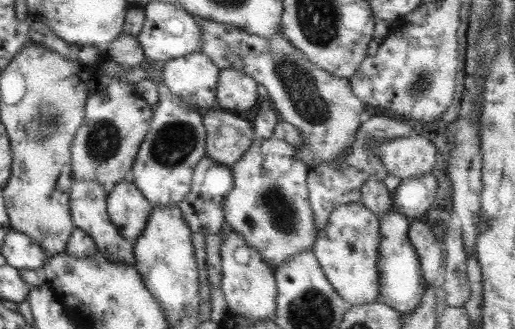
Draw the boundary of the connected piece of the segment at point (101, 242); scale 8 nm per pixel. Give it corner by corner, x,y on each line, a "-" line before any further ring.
73,177
70,185
67,185
69,191
68,202
70,206
70,214
75,227
84,231
94,243
96,243
97,251
104,253
110,261
122,261
126,265
135,265
135,256
133,252
133,243
128,241
121,232
116,230
116,226
110,221
107,214
107,190
104,186
98,185
96,181
86,181
80,179
76,181

